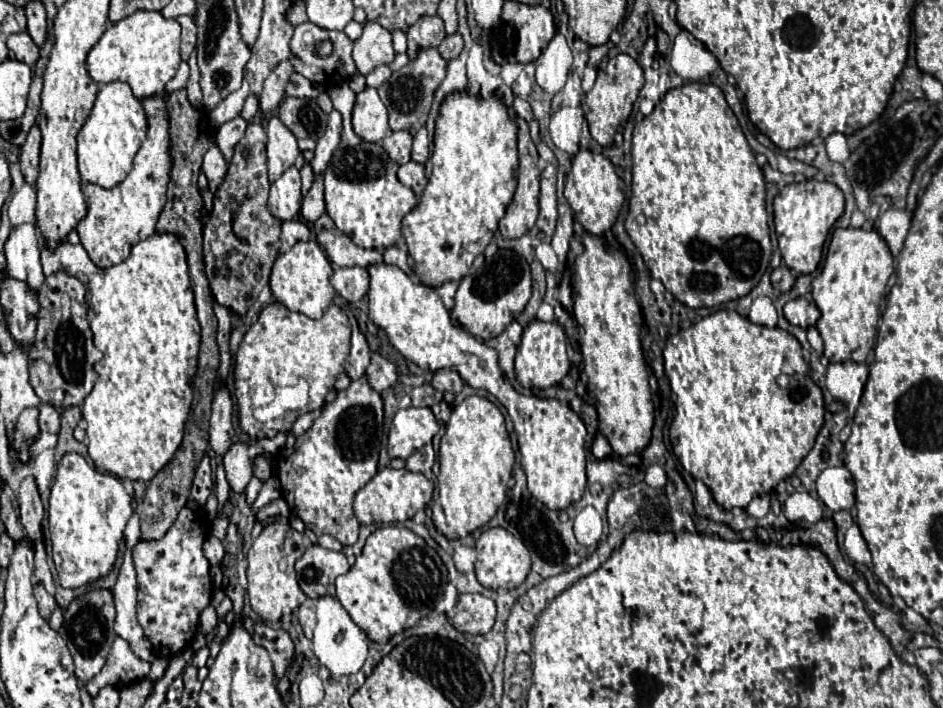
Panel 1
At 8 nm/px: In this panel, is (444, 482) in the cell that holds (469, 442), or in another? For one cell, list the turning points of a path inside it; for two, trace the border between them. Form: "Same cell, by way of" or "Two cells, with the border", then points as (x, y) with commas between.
Same cell, by way of (459, 468)

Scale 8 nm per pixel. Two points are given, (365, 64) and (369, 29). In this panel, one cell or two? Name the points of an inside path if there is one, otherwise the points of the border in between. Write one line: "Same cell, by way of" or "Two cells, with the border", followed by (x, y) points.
Same cell, by way of (364, 60)

